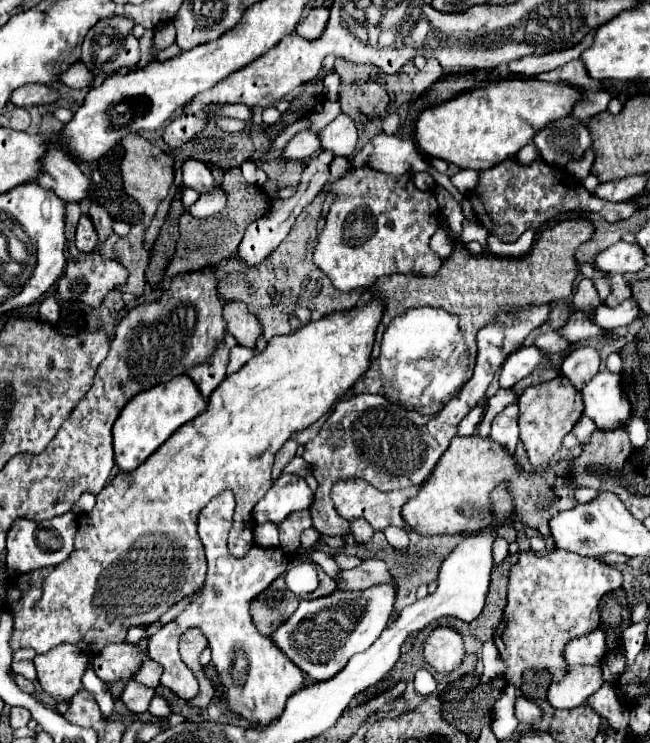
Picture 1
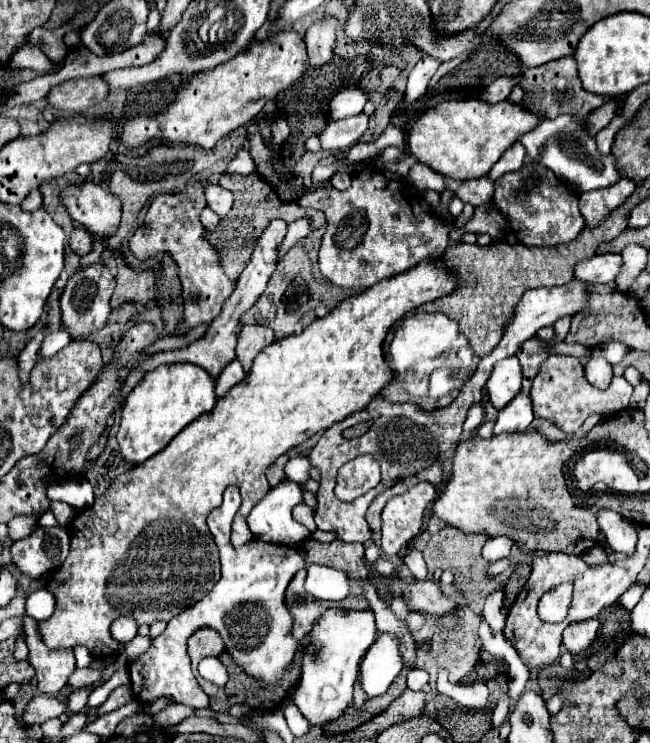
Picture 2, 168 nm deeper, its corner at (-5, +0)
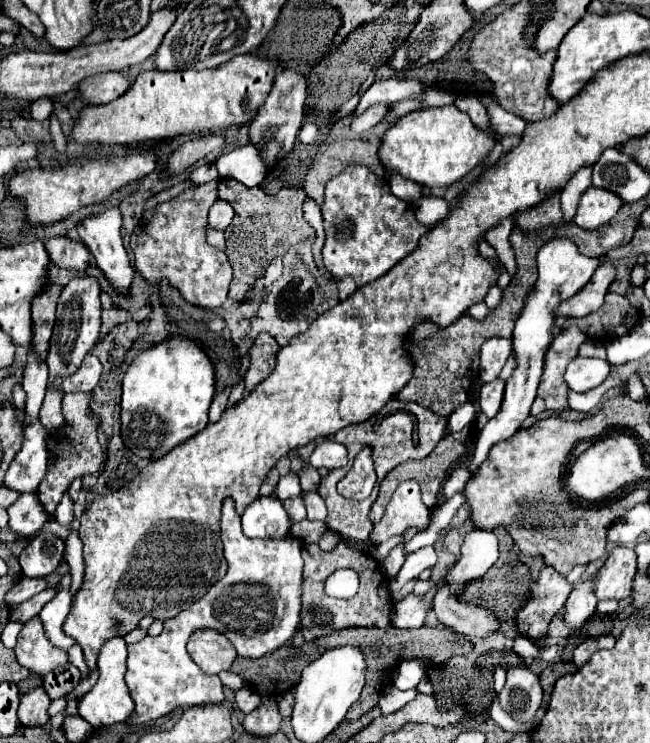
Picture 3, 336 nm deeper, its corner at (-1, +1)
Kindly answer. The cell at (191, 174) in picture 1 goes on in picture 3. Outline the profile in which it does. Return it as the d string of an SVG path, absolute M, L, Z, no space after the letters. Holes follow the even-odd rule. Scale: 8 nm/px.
M217 199L211 209L209 209L209 225L213 225L213 229L225 229L233 219L233 207L229 205L229 201Z

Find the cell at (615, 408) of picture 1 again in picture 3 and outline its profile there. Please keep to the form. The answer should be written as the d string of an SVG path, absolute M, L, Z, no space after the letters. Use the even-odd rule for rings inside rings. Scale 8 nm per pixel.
M575 357L567 371L565 381L573 391L589 391L599 387L609 375L609 363L603 359L589 359L589 357Z

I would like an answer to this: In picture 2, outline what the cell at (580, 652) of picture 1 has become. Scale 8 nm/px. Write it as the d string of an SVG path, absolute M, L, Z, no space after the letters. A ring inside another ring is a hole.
M591 618L585 622L573 622L563 630L563 644L571 654L579 654L591 646L597 636L599 620Z

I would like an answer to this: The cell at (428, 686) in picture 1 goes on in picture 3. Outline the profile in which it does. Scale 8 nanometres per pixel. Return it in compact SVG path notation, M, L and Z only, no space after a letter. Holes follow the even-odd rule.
M407 661L403 665L399 665L393 671L393 683L397 689L407 691L411 687L417 687L417 683L425 677L425 669L421 667L419 661Z

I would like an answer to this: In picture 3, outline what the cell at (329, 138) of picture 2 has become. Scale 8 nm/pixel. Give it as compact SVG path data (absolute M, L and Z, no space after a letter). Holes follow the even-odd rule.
M383 103L383 105L373 105L373 107L369 107L365 113L361 113L359 117L353 119L351 131L353 131L353 133L365 133L365 131L369 131L369 129L375 127L377 123L381 123L381 119L383 119L385 113L387 113L387 105L385 105L385 103Z

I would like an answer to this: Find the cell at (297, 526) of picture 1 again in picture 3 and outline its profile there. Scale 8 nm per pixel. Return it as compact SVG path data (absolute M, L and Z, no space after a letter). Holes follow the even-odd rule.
M301 497L287 499L287 501L283 501L283 505L285 505L285 511L289 513L289 517L291 517L293 523L299 523L299 521L303 521L303 519L307 517L307 513L305 513L305 505L303 505Z

